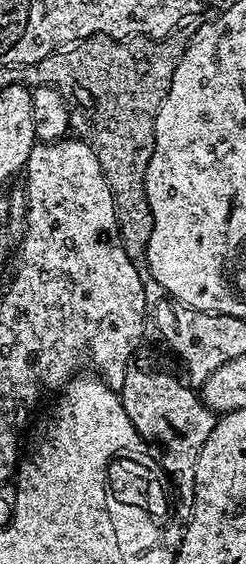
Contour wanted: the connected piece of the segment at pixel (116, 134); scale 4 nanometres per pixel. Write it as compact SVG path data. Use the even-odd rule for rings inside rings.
M83 39L71 46L69 49L63 49L54 52L53 55L44 57L38 63L32 63L21 68L21 82L27 87L33 89L43 85L58 87L61 91L64 89L64 75L70 75L66 79L74 79L86 73L92 73L96 79L98 89L106 89L104 101L110 101L108 105L102 103L98 105L98 111L93 114L93 122L87 124L89 133L86 136L91 149L96 153L100 161L100 169L108 181L108 189L112 189L112 201L114 202L114 212L118 218L118 232L124 245L124 253L128 253L128 261L136 268L136 274L140 277L140 285L144 285L144 301L146 302L147 320L154 320L164 309L164 304L170 300L164 285L152 277L152 269L148 265L148 241L152 237L154 222L152 221L152 205L148 205L148 193L146 192L146 170L148 161L152 157L154 148L154 126L156 125L156 113L172 85L172 77L176 73L176 65L180 57L184 57L186 48L182 46L182 39L164 39L160 43L128 43L119 44L110 42L110 39ZM100 65L104 69L84 69L84 67L94 67Z

